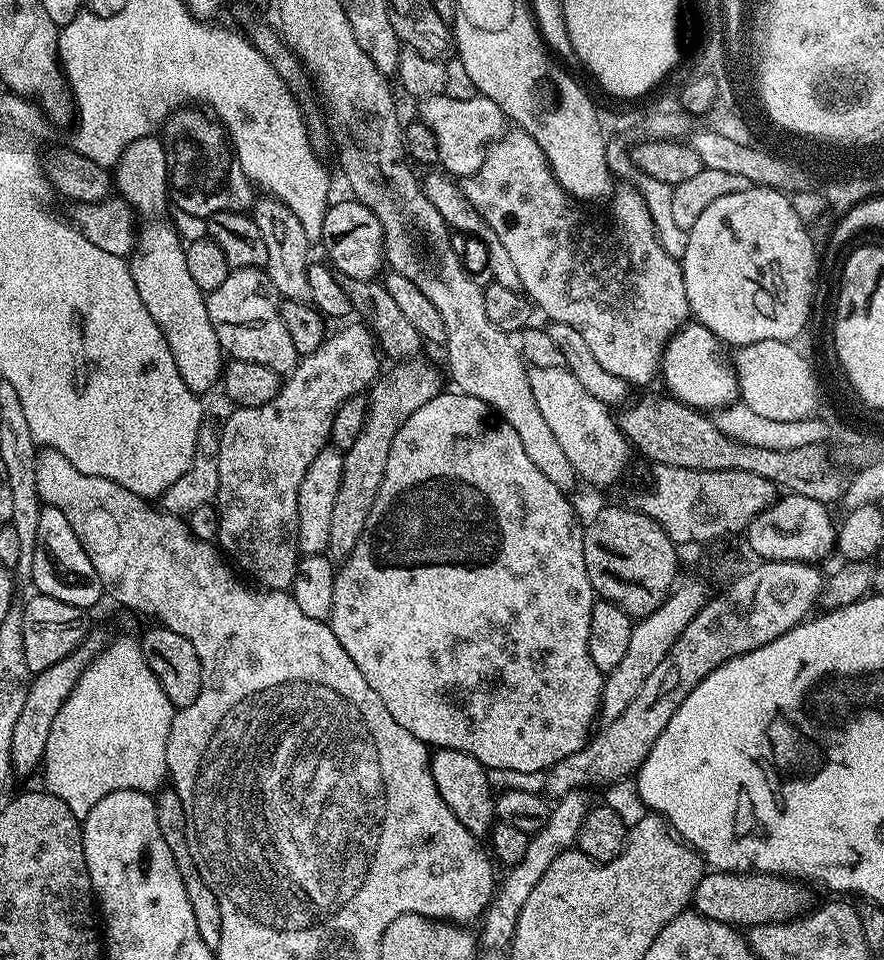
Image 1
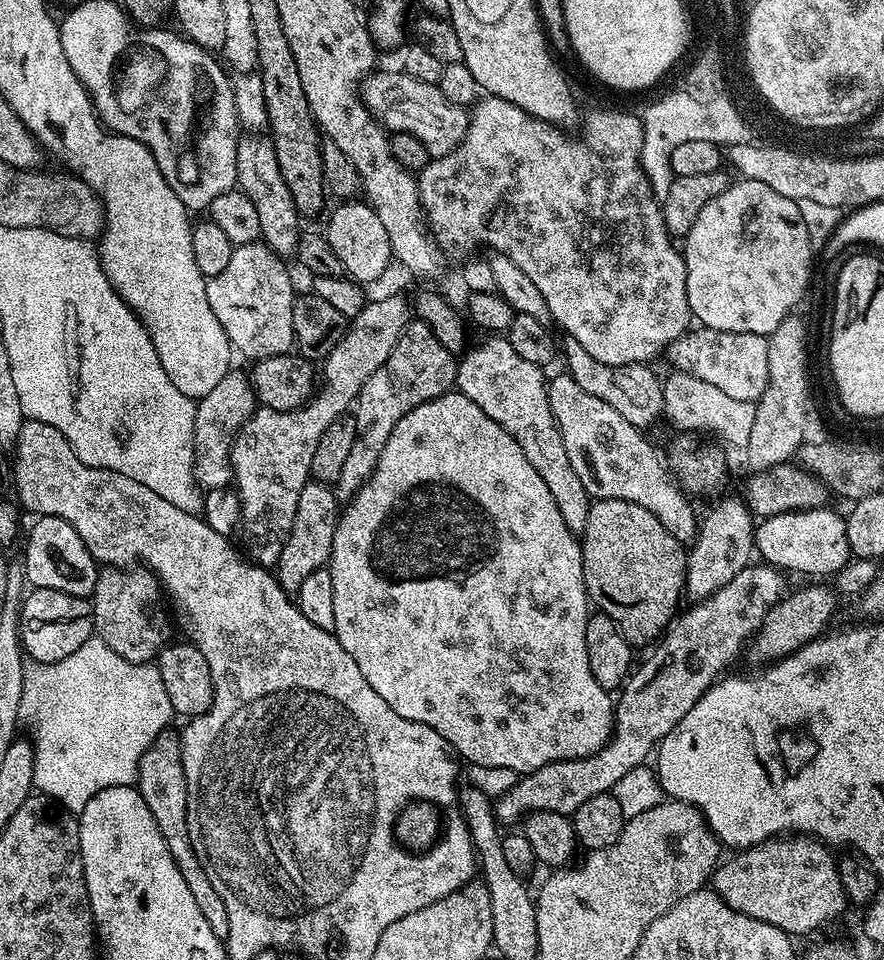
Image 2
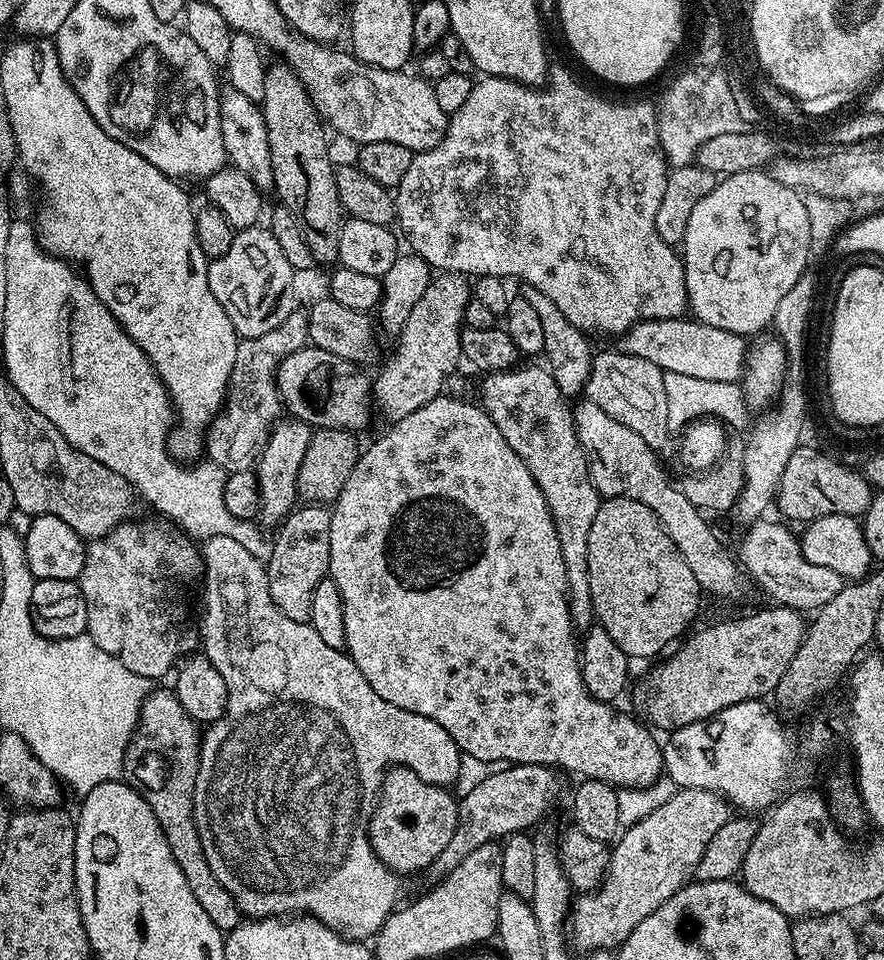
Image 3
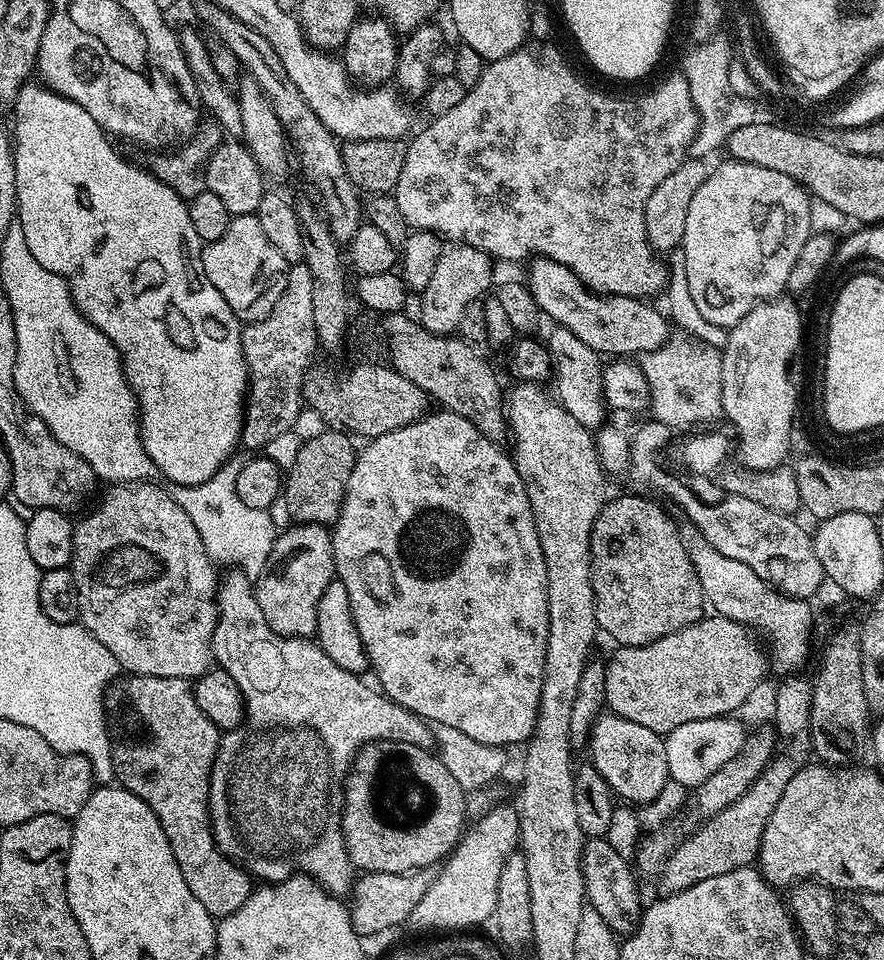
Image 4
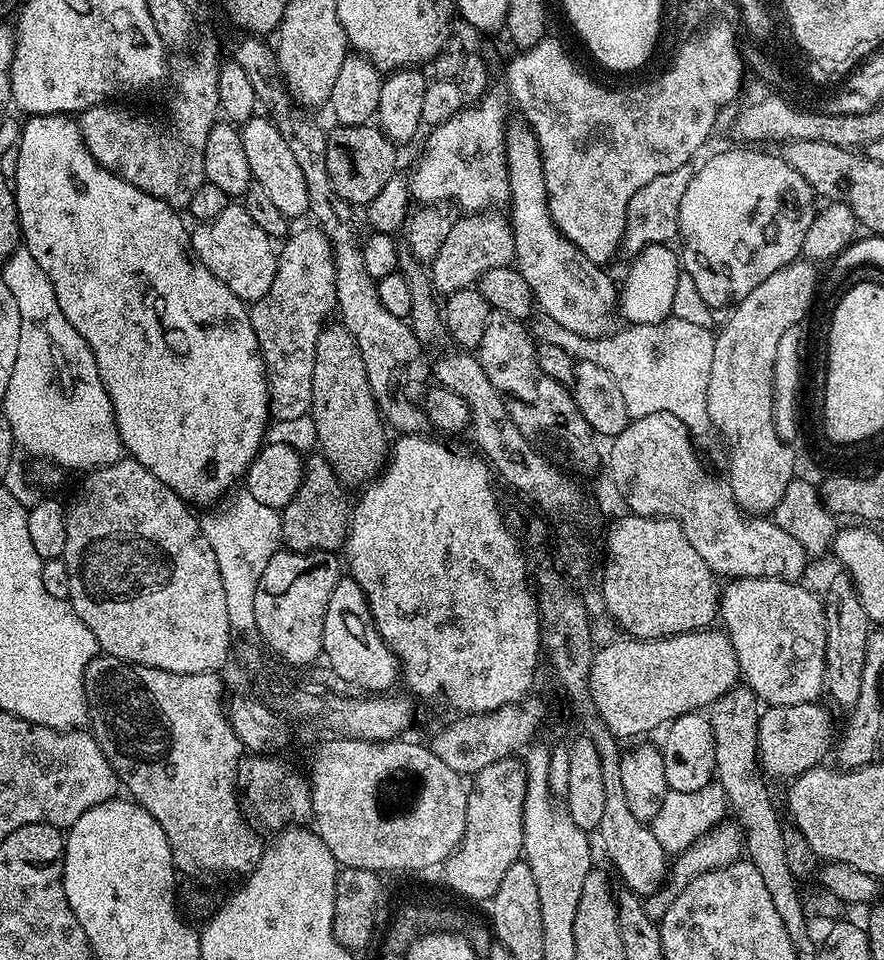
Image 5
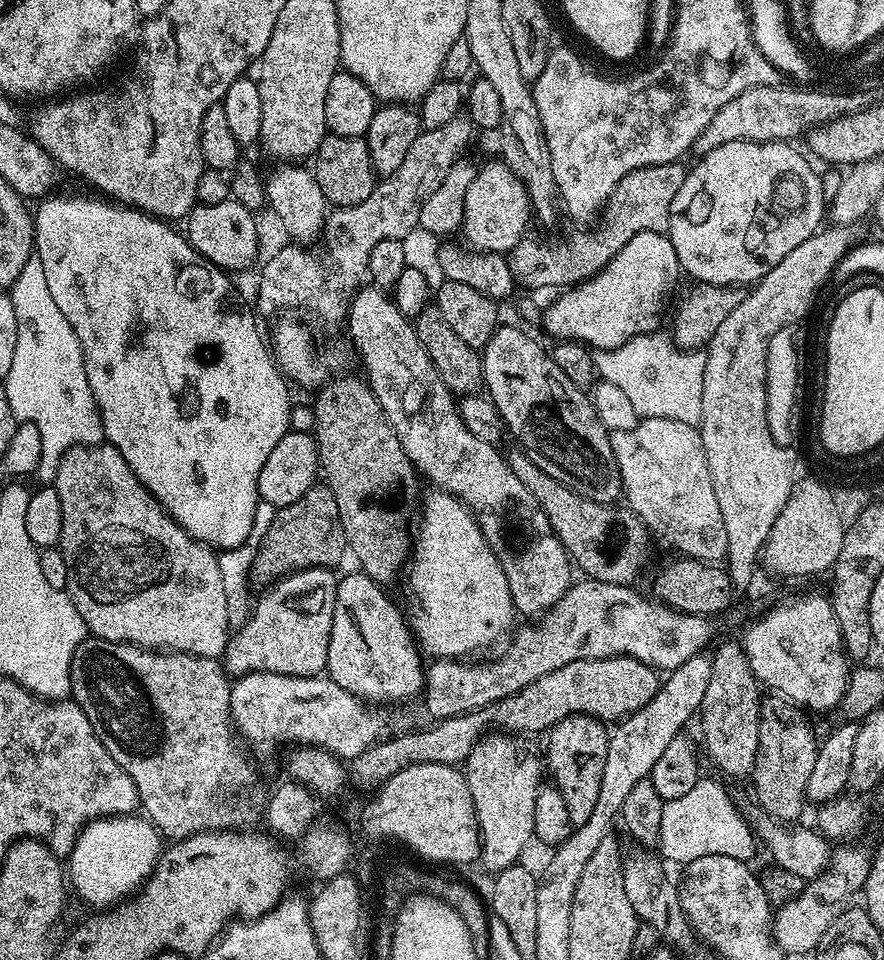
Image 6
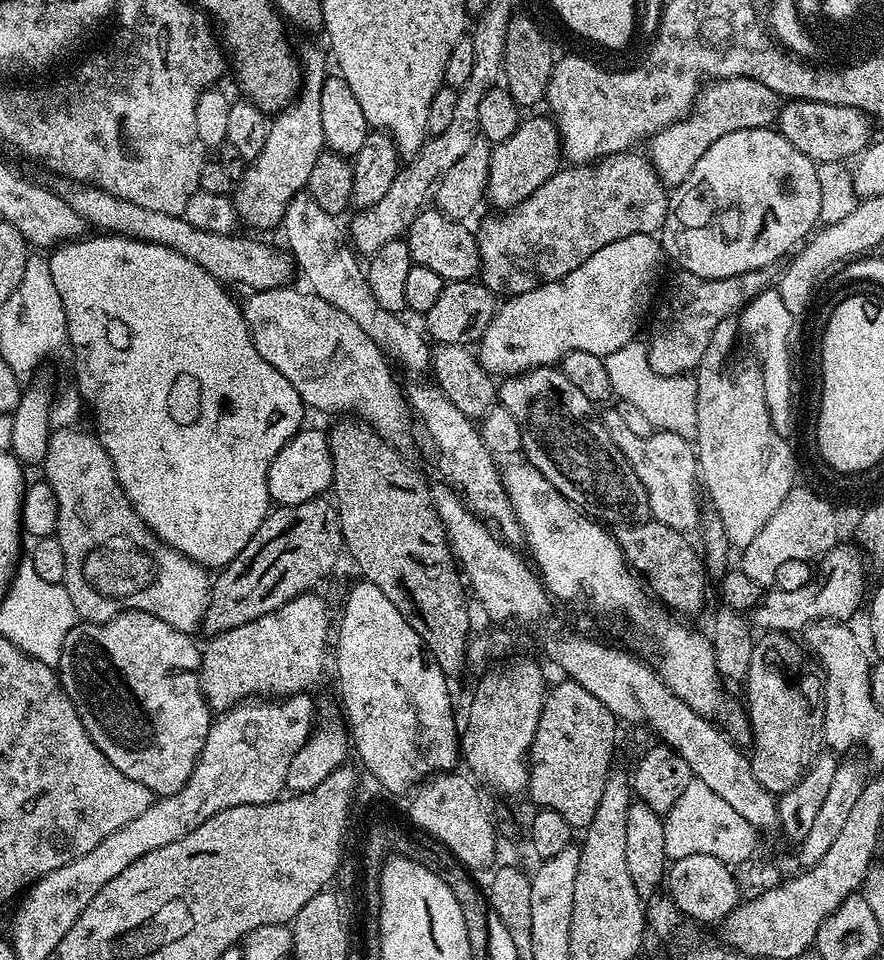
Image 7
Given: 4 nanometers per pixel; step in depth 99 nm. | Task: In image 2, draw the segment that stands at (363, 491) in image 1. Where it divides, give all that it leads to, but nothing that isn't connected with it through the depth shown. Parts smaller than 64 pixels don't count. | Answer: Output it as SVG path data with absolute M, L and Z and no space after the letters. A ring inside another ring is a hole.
M413 319L408 329L398 338L398 346L390 350L390 358L366 378L366 386L356 395L354 415L356 418L356 437L354 447L342 466L342 474L334 481L337 501L347 502L355 496L356 491L374 474L378 466L378 458L382 458L382 450L386 446L386 438L390 438L390 430L414 410L414 406L422 406L422 402L430 402L439 396L453 391L456 382L457 357L434 334L434 330L421 320Z

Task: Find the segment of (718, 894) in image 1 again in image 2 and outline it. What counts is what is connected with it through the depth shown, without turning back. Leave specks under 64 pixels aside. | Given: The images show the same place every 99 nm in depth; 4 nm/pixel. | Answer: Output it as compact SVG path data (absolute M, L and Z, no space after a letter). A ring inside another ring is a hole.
M792 834L787 838L773 838L764 844L756 844L753 848L737 851L728 861L717 863L710 881L711 891L716 892L734 910L746 914L750 918L758 918L768 922L770 926L778 926L793 938L804 936L807 932L816 932L823 924L840 916L846 907L846 899L839 878L837 857L819 840L807 834Z

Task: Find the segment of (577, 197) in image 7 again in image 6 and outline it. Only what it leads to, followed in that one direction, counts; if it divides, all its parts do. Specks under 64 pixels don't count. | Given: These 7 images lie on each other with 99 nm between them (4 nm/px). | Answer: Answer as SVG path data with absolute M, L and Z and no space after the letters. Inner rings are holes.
M683 163L663 164L662 166L646 166L626 174L618 186L614 186L614 194L604 203L604 210L598 217L595 225L596 232L592 230L576 230L564 241L531 240L525 238L514 246L512 252L507 253L506 259L512 276L517 285L524 288L556 288L575 286L581 280L588 280L595 272L601 272L634 238L634 234L643 232L667 233L670 222L670 202L674 202L674 194L682 190L682 182L686 175Z

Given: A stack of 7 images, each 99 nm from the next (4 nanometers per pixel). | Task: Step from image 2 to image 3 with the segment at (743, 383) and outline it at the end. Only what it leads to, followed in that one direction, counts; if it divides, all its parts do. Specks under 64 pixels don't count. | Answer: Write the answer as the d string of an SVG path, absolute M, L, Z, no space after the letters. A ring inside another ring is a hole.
M695 318L678 320L644 320L619 337L619 351L646 358L666 372L687 377L710 379L715 382L737 383L744 375L744 359L749 345L745 337L718 330Z

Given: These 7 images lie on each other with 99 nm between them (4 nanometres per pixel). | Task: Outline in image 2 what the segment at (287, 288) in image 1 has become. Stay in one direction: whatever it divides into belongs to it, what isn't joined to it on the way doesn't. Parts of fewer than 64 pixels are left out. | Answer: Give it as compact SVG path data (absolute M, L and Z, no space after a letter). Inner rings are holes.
M260 134L241 135L238 142L236 183L239 191L244 192L250 202L254 202L254 210L258 210L258 226L263 243L281 258L295 257L300 247L302 217L282 178L282 170L276 161L276 151L272 149L269 139L264 137L263 140Z

